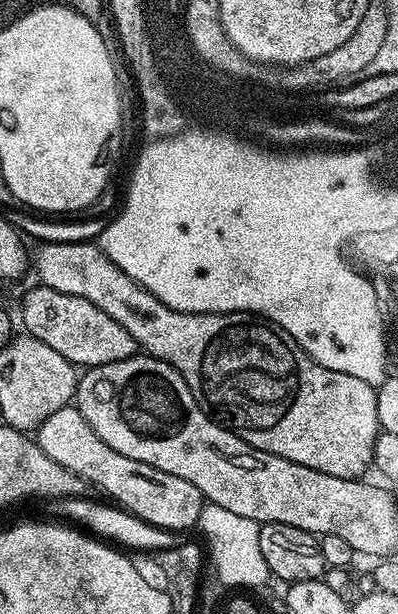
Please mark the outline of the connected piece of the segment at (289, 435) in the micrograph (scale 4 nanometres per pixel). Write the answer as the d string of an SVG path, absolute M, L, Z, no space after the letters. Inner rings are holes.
M43 241L35 244L32 249L32 269L35 274L38 272L37 280L41 284L52 287L56 291L64 291L64 295L76 295L80 299L88 299L88 303L100 307L100 311L104 311L104 315L112 315L112 319L116 319L116 323L120 323L120 327L124 327L124 331L128 331L128 335L132 335L132 339L136 339L138 348L143 354L168 363L186 380L192 395L198 400L198 405L203 411L209 413L215 421L232 430L237 437L244 439L252 447L256 447L260 451L275 453L292 463L312 467L312 471L320 471L324 475L358 479L363 476L362 472L366 468L368 470L371 468L374 459L374 441L380 432L376 415L375 386L370 385L364 379L355 379L353 375L344 375L340 371L328 371L328 367L312 360L298 346L296 339L292 339L292 335L288 335L288 331L284 331L279 325L273 325L265 317L257 317L254 313L185 313L176 311L165 305L160 299L156 299L156 295L149 293L143 285L136 284L128 275L124 275L120 271L120 267L116 267L116 263L112 263L112 259L108 259L108 255L104 255L97 244L88 241Z

